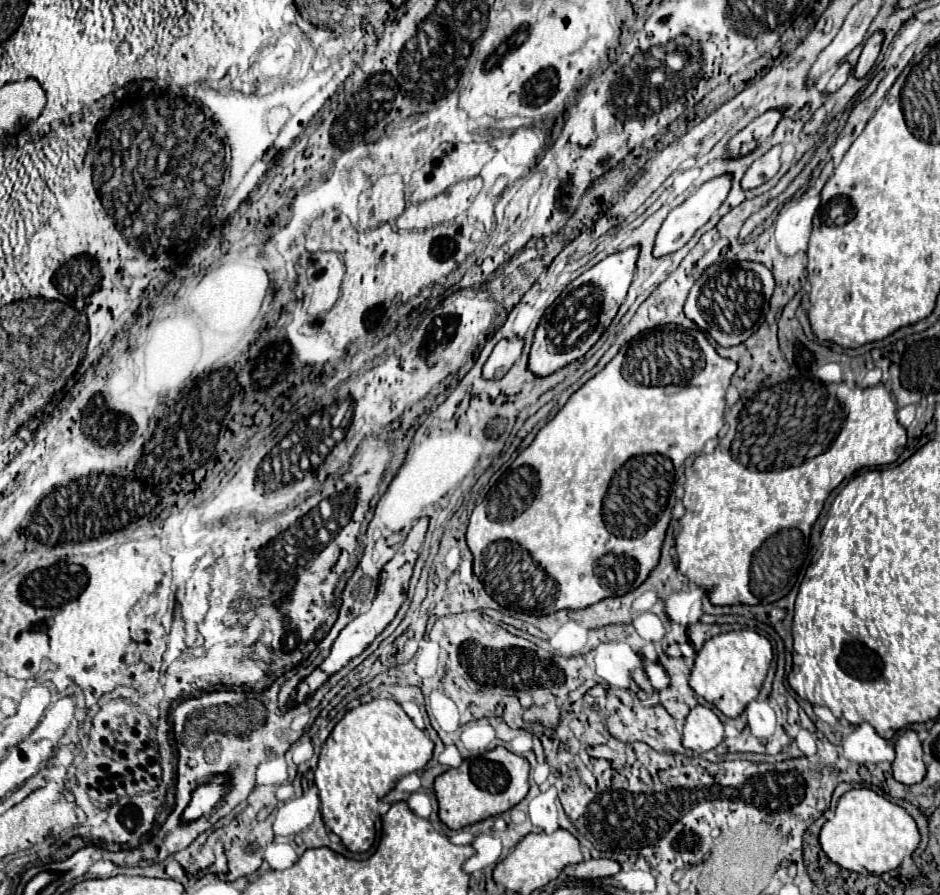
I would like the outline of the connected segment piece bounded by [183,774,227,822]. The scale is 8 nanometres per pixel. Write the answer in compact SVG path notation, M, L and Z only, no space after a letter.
M219 774L209 784L199 786L193 792L191 804L183 812L183 822L191 822L191 820L197 820L203 814L209 814L211 808L221 800L225 788L227 788L227 776L225 774Z

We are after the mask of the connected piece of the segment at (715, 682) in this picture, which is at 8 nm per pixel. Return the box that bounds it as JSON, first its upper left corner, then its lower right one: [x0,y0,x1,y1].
[689,630,773,718]

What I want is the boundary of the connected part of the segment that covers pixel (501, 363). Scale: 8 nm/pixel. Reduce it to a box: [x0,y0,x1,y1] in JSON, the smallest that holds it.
[483,336,523,380]

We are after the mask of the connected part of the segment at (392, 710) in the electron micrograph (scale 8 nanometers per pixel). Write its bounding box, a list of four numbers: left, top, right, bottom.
[315,700,433,852]

